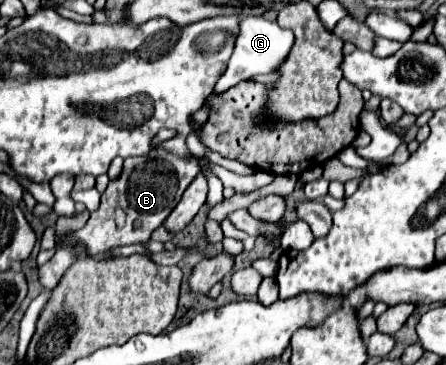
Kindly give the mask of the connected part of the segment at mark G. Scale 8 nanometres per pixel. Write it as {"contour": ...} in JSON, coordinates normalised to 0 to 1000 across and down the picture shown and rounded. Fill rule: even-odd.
{"contour":[[[543,47],[534,112],[511,167],[511,189],[484,227],[480,249],[502,249],[507,238],[538,227],[543,216],[565,216],[574,205],[623,195],[623,184],[641,167],[655,123],[659,123],[659,90],[650,79],[632,79],[623,63],[596,58],[592,47]]]}

